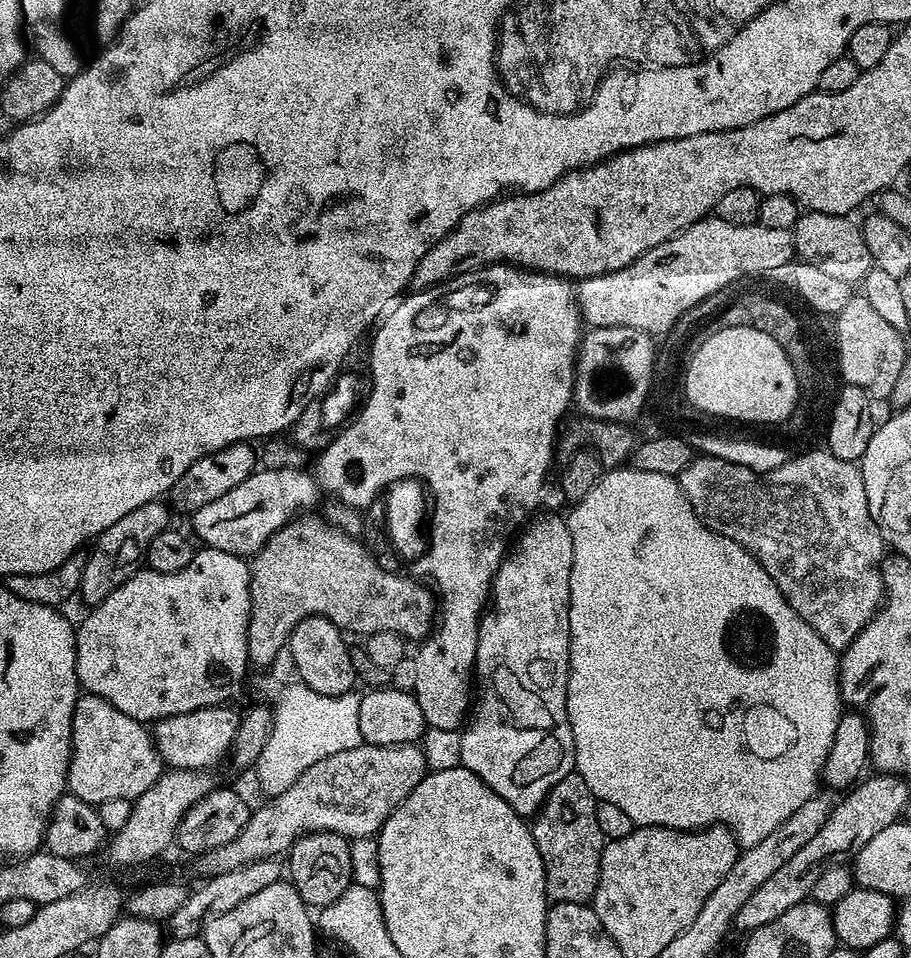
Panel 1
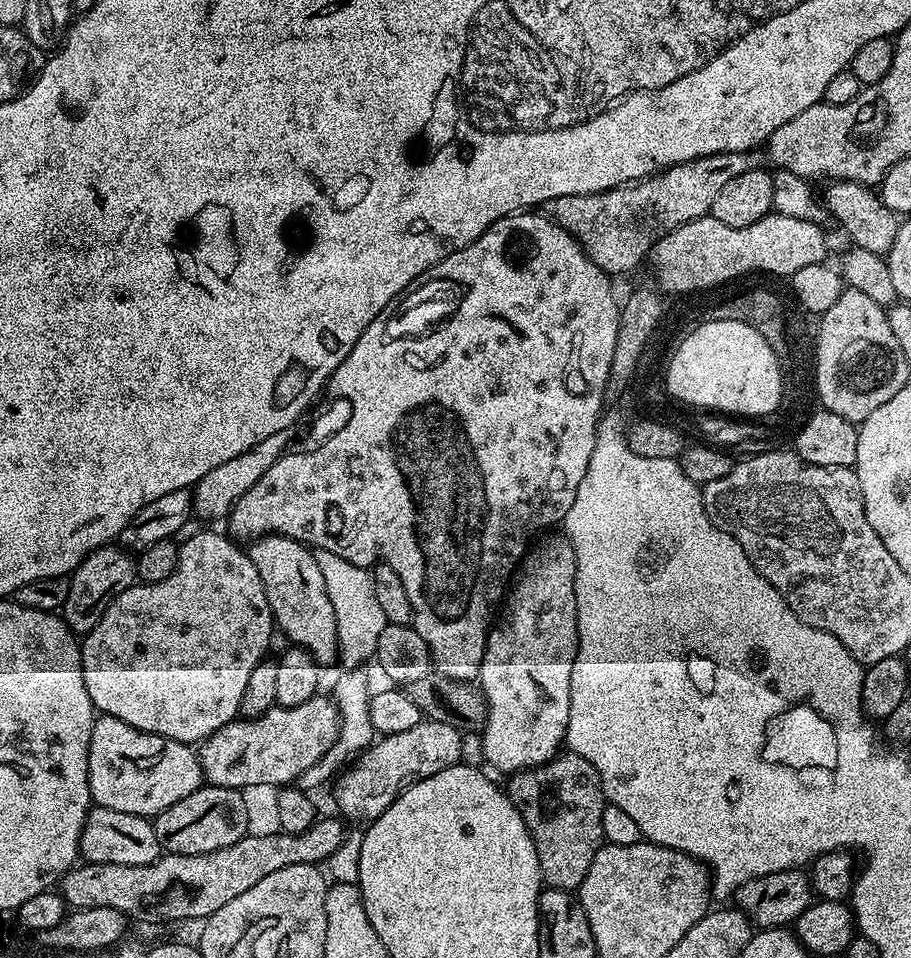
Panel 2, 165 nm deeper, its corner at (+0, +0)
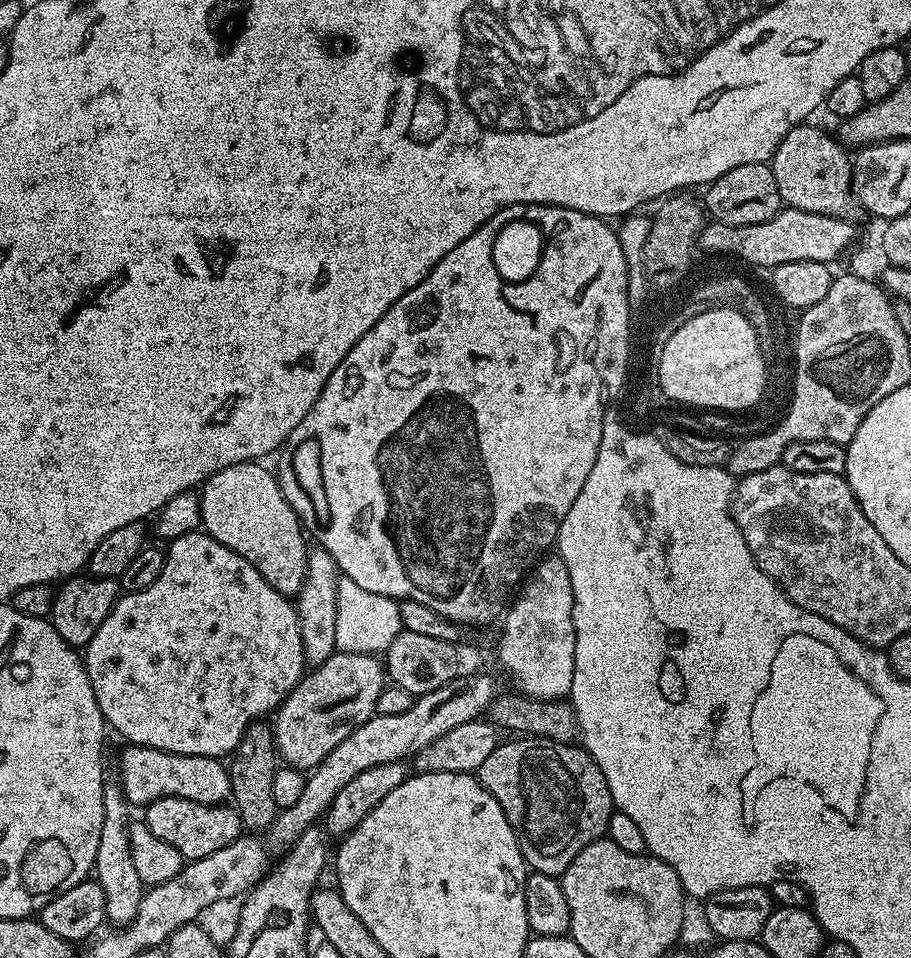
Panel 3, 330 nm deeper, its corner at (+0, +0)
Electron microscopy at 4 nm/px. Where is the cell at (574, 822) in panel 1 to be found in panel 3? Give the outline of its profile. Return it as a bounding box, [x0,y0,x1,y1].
[478,736,614,878]

